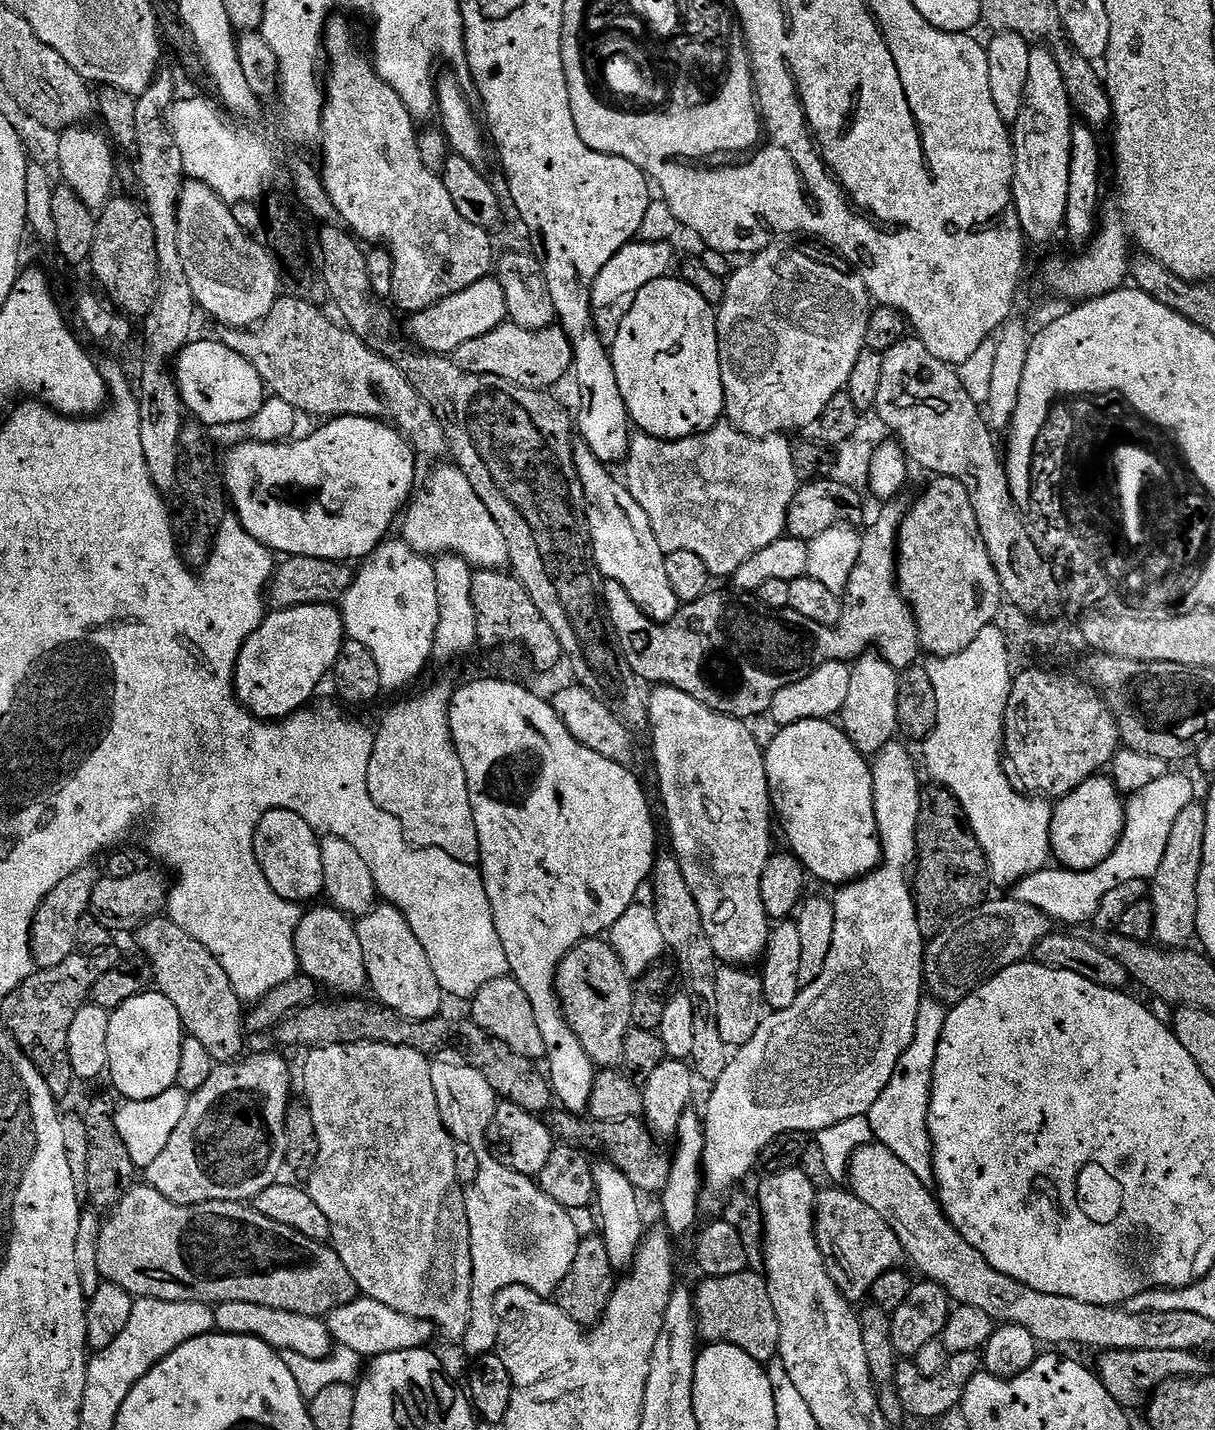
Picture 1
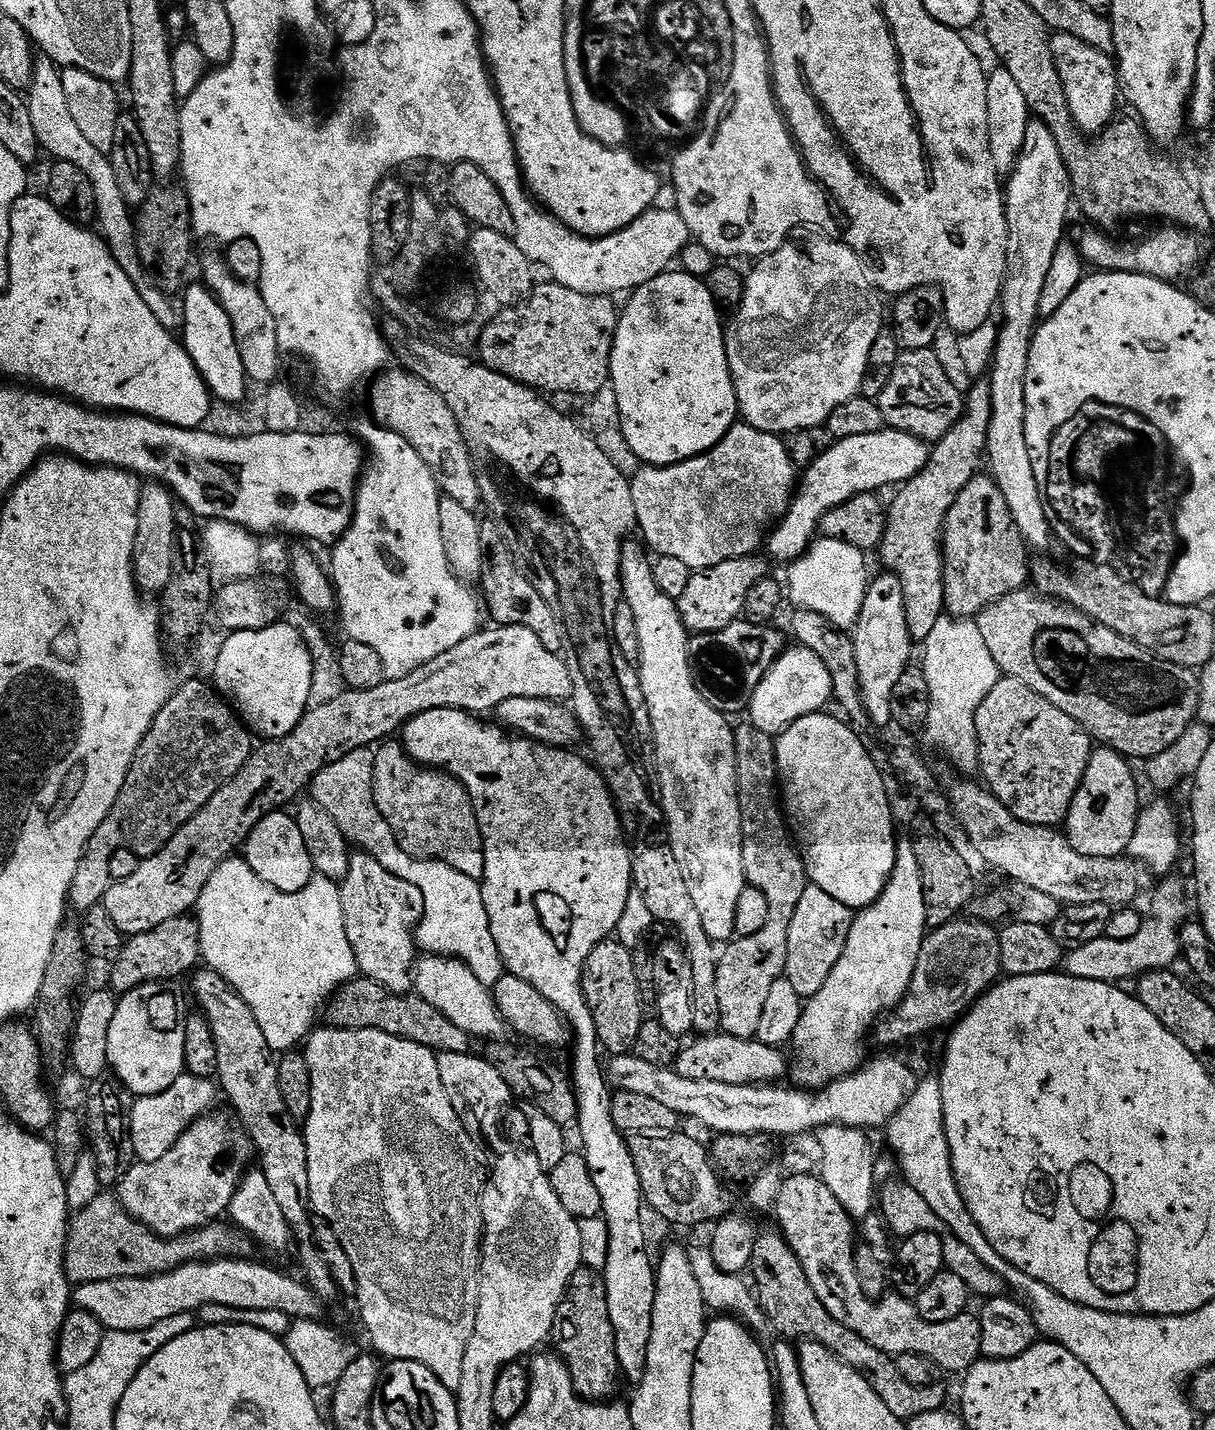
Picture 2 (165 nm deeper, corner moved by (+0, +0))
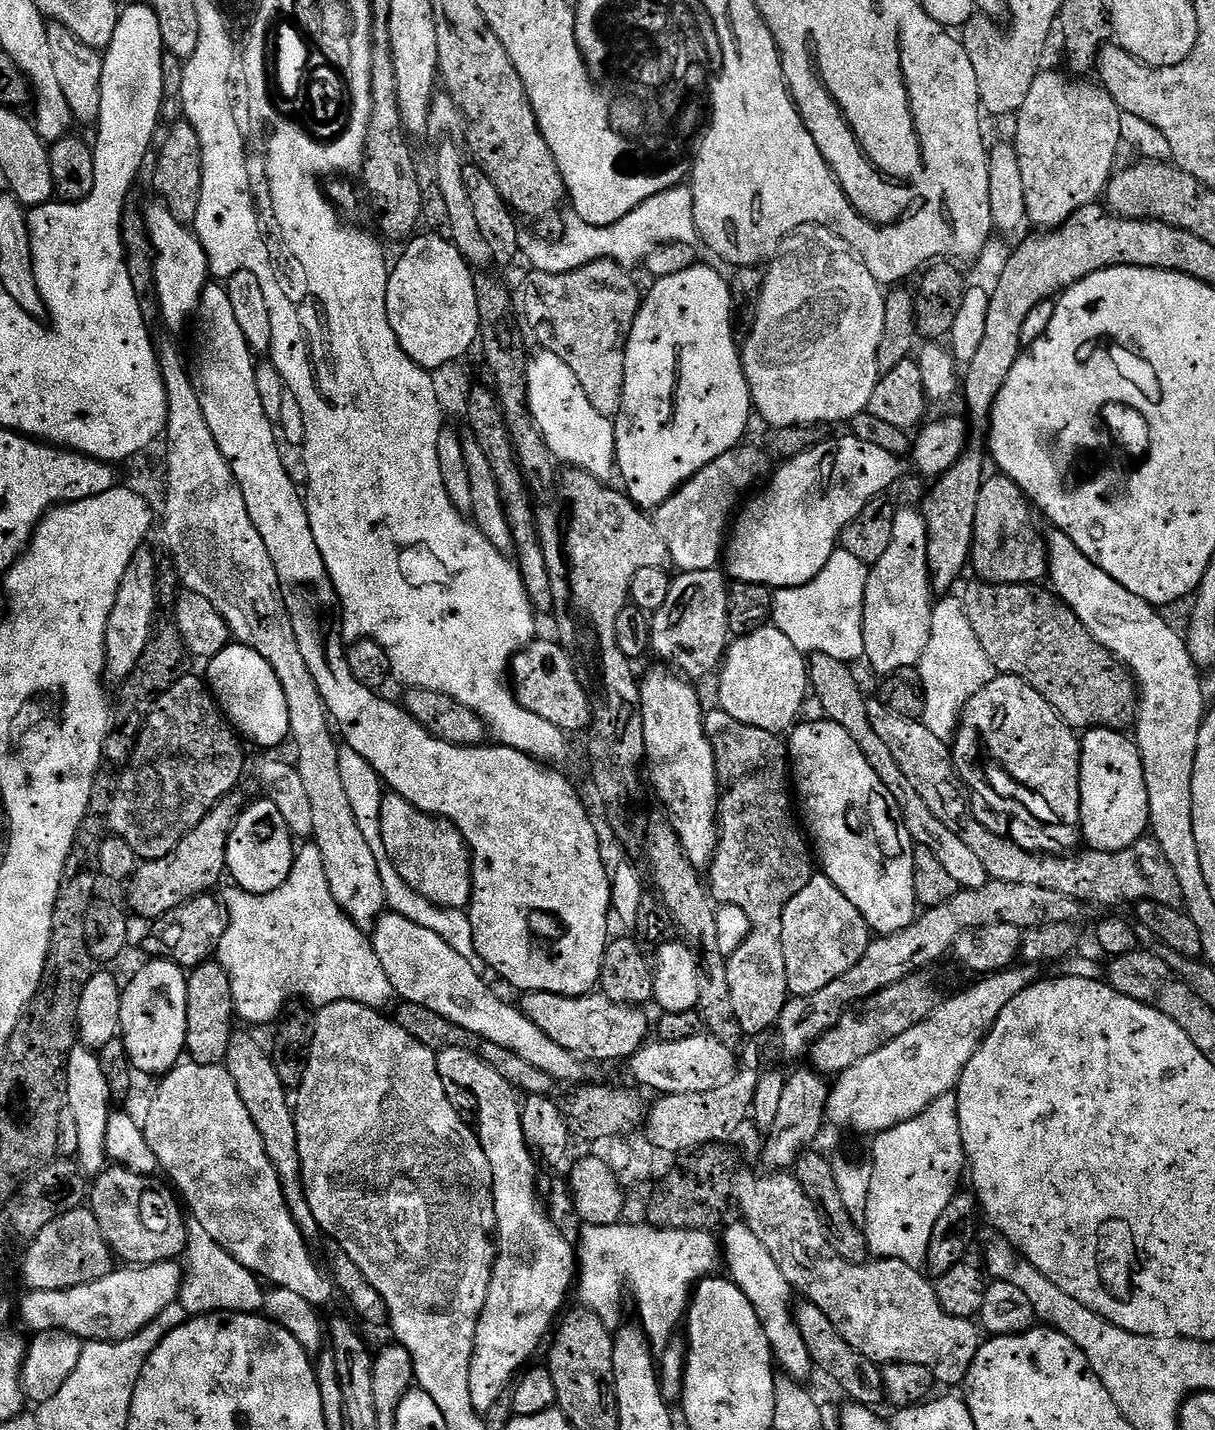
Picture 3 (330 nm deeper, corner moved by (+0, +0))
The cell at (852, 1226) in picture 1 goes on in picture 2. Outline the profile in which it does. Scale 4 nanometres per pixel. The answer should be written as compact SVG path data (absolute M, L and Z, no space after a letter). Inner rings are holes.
M816 1174L790 1177L783 1181L784 1185L774 1196L774 1213L778 1230L784 1235L784 1241L790 1246L790 1250L802 1262L802 1270L806 1270L806 1278L810 1278L810 1286L814 1286L814 1294L822 1298L822 1306L838 1322L850 1326L854 1334L861 1336L870 1346L882 1350L893 1358L902 1354L922 1354L922 1358L930 1358L930 1362L937 1364L941 1370L947 1369L948 1360L968 1360L959 1364L958 1372L965 1373L969 1369L968 1362L975 1362L982 1356L982 1326L979 1315L965 1314L958 1318L950 1318L950 1322L931 1324L926 1322L918 1314L915 1303L907 1296L899 1294L885 1294L879 1300L868 1300L862 1294L862 1286L858 1286L858 1274L854 1270L854 1254L858 1237L857 1226L854 1220L845 1212L841 1202L834 1196L829 1186L824 1184L821 1177Z

